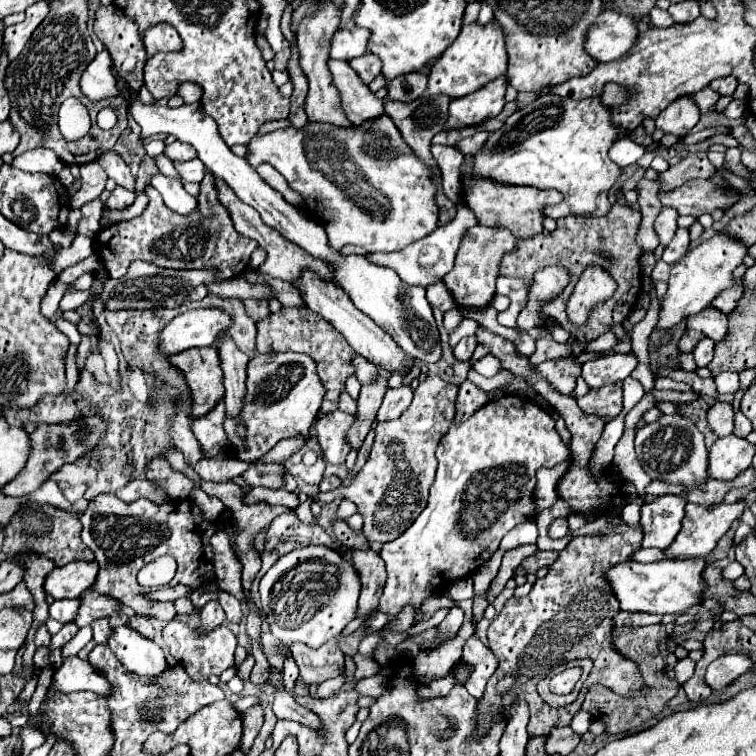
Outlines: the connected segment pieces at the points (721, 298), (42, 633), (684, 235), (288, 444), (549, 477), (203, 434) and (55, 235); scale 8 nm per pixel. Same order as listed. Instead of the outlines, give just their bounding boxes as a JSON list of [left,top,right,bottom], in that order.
[[710,278,744,314],[34,624,52,648],[662,228,690,262],[260,438,306,462],[536,456,570,508],[192,398,229,458],[48,230,74,248]]

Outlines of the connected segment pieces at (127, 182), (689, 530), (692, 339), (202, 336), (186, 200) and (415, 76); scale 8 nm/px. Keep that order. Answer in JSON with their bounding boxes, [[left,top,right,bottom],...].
[[98,152,136,192],[666,504,744,558],[678,330,702,352],[158,308,230,356],[146,174,198,214],[386,72,426,102]]

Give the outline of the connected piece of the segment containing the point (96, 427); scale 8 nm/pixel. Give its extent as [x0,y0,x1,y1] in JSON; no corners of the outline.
[2,412,106,496]

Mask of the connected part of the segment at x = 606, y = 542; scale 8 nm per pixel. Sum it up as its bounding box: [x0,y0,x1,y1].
[478,504,644,736]

